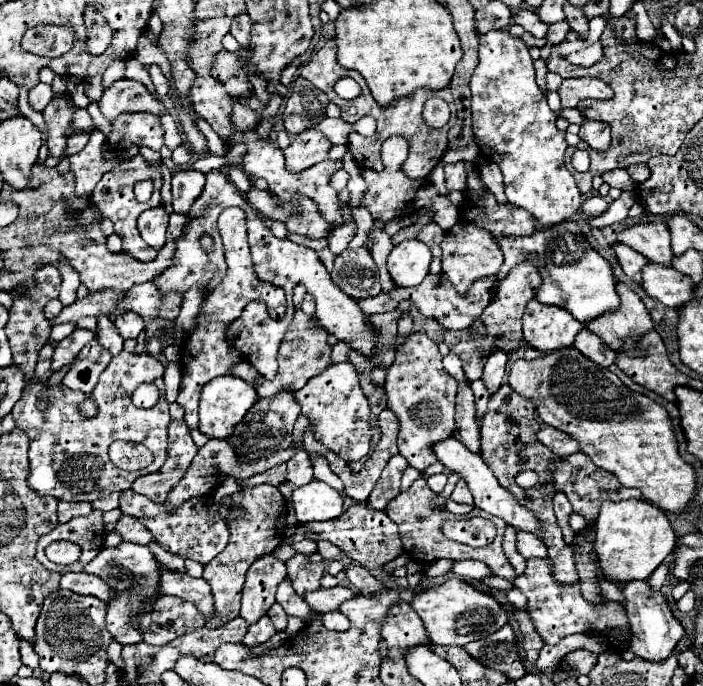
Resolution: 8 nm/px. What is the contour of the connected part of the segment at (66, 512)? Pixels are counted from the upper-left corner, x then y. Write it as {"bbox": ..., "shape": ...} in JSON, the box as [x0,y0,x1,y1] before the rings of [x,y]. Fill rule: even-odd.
{"bbox":[57,502,91,524],"shape":[[[59,502],[57,506],[57,516],[59,516],[59,524],[65,524],[67,520],[75,518],[75,516],[87,516],[91,512],[91,504],[67,504],[67,502]]]}

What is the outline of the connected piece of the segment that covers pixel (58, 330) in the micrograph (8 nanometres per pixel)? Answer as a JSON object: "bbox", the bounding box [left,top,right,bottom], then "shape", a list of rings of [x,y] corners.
{"bbox":[49,322,77,342],"shape":[[[65,322],[65,324],[57,324],[57,326],[53,326],[53,332],[51,332],[49,342],[59,342],[59,340],[67,338],[75,328],[77,328],[77,322]]]}

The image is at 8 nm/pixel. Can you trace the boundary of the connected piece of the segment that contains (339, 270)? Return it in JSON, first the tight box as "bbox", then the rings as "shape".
{"bbox":[331,248,381,300],"shape":[[[367,248],[345,250],[335,258],[331,280],[353,300],[373,298],[381,294],[379,272]]]}

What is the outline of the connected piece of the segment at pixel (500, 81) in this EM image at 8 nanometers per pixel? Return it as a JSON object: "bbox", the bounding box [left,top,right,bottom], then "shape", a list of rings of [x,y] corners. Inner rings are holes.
{"bbox":[471,30,581,226],"shape":[[[507,30],[487,32],[479,40],[479,66],[471,76],[471,116],[473,116],[473,134],[475,144],[479,146],[481,154],[493,160],[501,172],[505,182],[507,200],[513,206],[519,206],[531,212],[543,226],[553,226],[563,220],[569,220],[577,214],[581,206],[581,194],[575,184],[575,178],[563,164],[563,154],[567,148],[565,132],[555,126],[555,112],[551,112],[545,94],[535,84],[535,70],[533,58],[529,48],[521,38],[513,38]]]}

